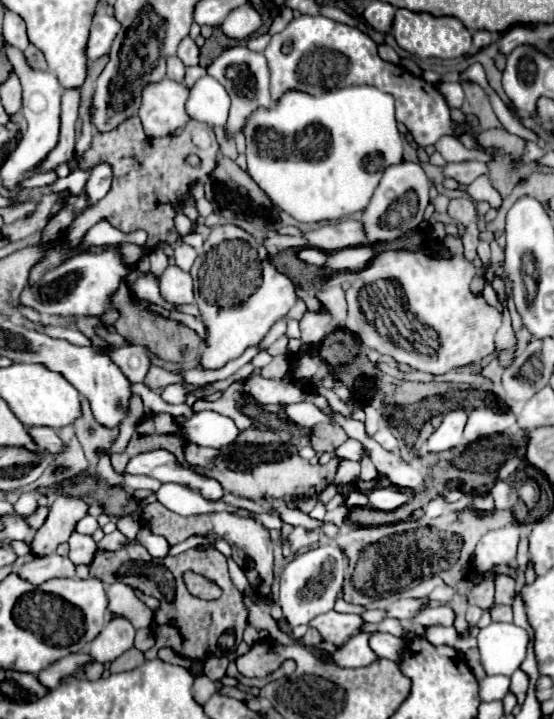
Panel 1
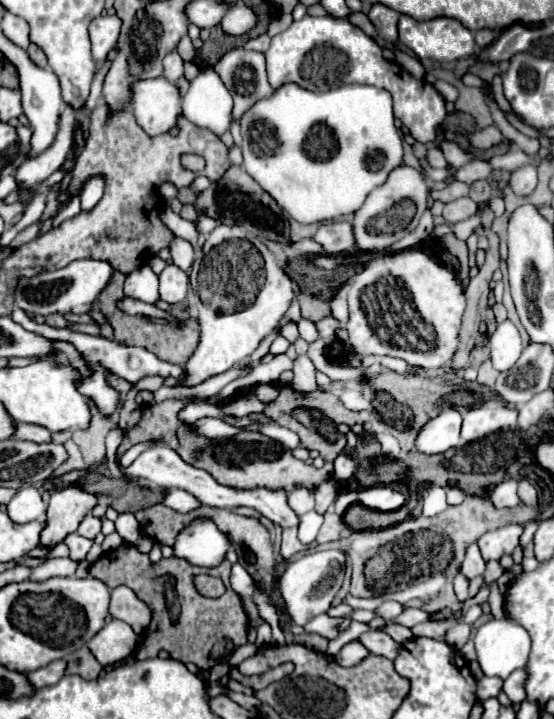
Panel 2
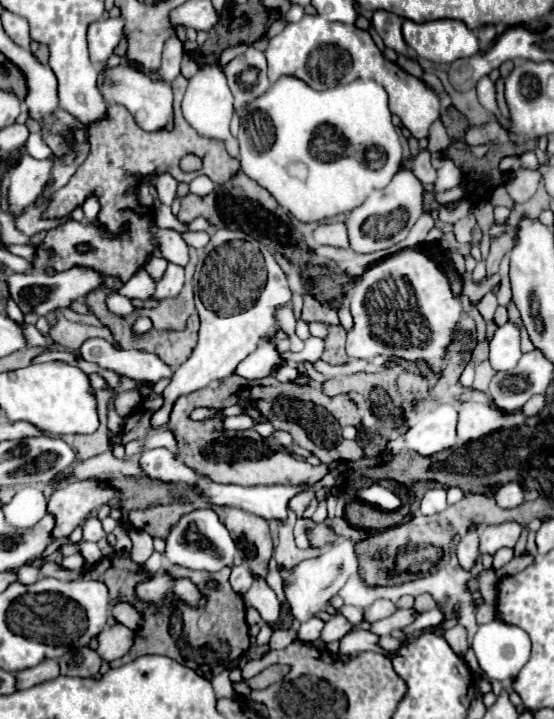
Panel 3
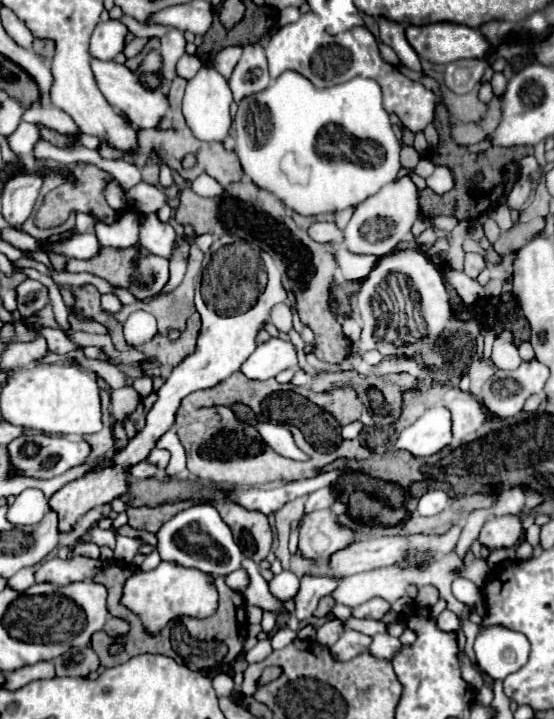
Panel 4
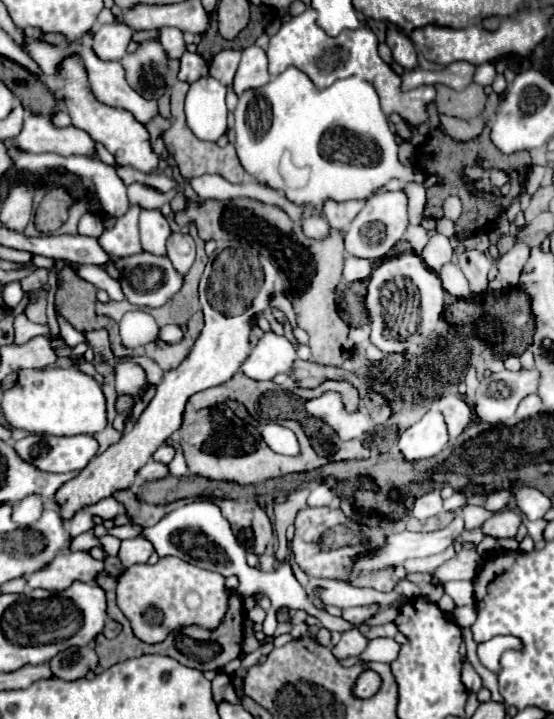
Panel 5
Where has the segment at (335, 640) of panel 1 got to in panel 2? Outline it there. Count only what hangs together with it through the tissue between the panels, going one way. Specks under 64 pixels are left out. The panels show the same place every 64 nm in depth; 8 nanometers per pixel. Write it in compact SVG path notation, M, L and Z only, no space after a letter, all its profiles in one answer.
M320 614L316 618L312 618L306 626L304 626L304 632L306 634L320 634L328 640L336 638L342 630L346 630L350 624L350 618L330 618L326 614Z

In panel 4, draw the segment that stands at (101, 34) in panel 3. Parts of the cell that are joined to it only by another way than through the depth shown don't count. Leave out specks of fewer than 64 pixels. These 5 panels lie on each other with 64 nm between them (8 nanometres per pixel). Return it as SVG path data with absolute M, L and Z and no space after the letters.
M118 20L100 22L90 38L90 54L98 60L114 60L124 50L128 28Z

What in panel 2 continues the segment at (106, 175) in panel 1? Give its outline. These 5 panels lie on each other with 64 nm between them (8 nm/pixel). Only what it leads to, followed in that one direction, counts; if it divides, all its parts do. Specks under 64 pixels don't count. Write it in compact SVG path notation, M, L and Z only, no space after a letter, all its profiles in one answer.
M102 176L90 178L90 180L86 182L86 186L84 186L84 190L82 190L82 196L80 196L80 200L82 200L82 210L84 210L84 212L92 210L92 208L98 204L98 200L102 198L102 192L104 192L104 178L102 178Z

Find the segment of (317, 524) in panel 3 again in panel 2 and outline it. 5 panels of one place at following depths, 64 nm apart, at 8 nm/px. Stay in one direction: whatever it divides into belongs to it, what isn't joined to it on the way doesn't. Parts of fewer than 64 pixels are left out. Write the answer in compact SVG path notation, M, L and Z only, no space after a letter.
M328 480L328 482L322 482L316 490L316 512L318 514L324 514L326 512L326 508L330 506L330 502L334 500L334 496L336 496L336 482L334 480Z

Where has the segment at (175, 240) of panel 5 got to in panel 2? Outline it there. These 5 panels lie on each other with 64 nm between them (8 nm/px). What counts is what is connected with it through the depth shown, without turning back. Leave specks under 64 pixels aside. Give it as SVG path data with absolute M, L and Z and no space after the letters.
M166 264L160 274L160 300L164 302L180 302L188 294L188 276L174 264Z

